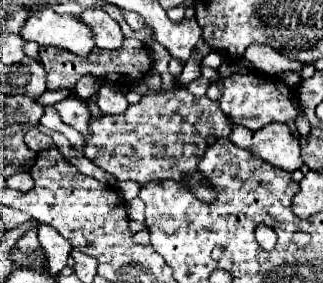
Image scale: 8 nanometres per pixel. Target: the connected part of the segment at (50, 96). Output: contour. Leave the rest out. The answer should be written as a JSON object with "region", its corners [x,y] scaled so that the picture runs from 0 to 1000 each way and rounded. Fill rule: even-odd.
{"region":[[[142,318],[136,339],[118,346],[118,353],[124,353],[136,375],[149,375],[149,367],[173,367],[173,360],[211,346],[211,332],[217,332],[217,318]]]}

